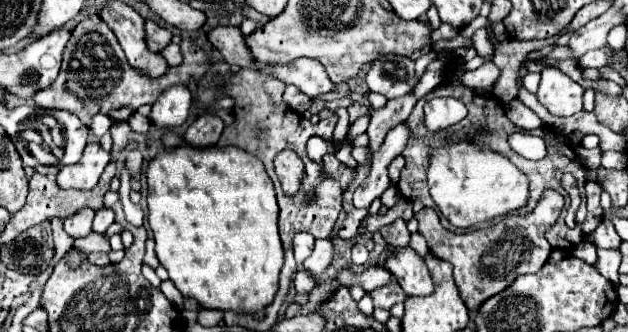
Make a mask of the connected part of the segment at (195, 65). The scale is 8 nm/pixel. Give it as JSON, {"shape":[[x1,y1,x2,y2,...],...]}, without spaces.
{"shape":[[87,16,85,20,81,20,75,26,71,40,65,46,63,64,61,64,61,72,57,80,45,90,45,96,43,96,43,90,39,90,33,96,33,100,41,108,69,110,75,116,79,116,79,120,85,124,89,124,95,114,105,114,115,122,123,122,133,112,137,112,139,106,153,104,165,88,175,86,175,84,189,86,189,78,195,78,195,82,199,82,211,70,213,58,203,48,199,48,195,42,183,40,181,52,185,58,183,64,169,68,165,76,157,80,141,76,135,68,129,66,123,54,123,48,119,46,117,38,113,36,113,30,109,30,109,26,99,16]]}

